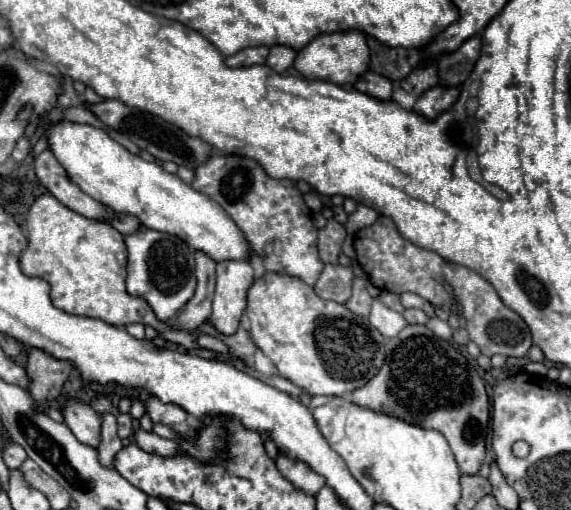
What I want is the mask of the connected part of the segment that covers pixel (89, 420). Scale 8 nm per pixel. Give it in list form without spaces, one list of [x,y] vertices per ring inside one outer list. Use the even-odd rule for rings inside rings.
[[[69,400],[63,408],[63,416],[65,416],[65,424],[69,426],[69,430],[77,436],[81,444],[91,446],[91,448],[99,446],[101,416],[89,404]]]

